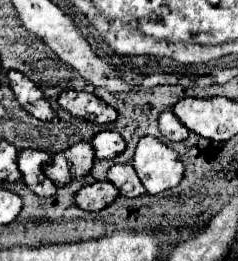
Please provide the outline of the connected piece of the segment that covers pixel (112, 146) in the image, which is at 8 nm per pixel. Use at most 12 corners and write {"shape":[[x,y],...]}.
{"shape":[[112,130],[92,138],[96,158],[116,158],[126,148]]}

